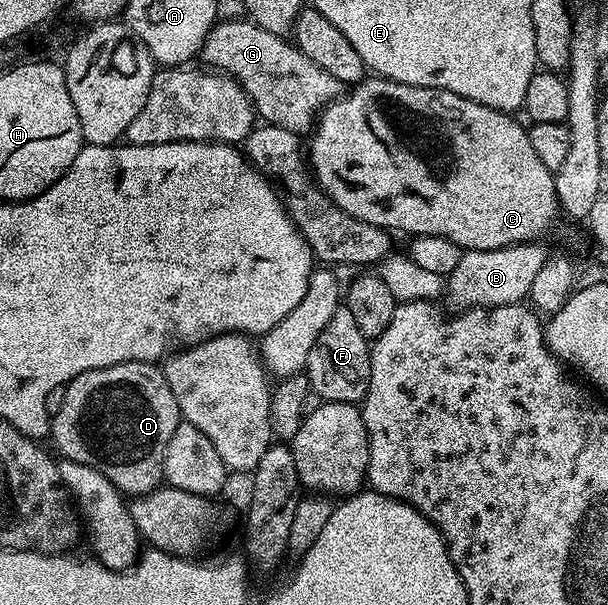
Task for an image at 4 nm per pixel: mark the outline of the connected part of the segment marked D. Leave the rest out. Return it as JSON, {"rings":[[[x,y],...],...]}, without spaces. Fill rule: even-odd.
{"rings":[[[122,362],[115,366],[87,370],[65,385],[63,406],[51,418],[51,441],[60,455],[83,463],[103,474],[126,497],[153,492],[163,480],[163,450],[171,442],[177,425],[182,423],[179,402],[167,386],[164,371],[156,363]]]}

